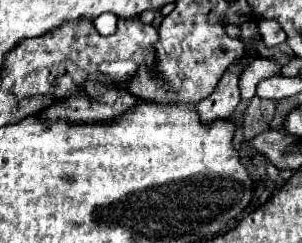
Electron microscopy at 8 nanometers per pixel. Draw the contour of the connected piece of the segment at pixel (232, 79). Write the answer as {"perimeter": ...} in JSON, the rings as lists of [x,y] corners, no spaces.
{"perimeter":[[[241,64],[231,66],[221,82],[217,84],[217,90],[213,94],[209,94],[209,98],[203,98],[197,104],[197,110],[201,114],[203,122],[213,122],[217,118],[229,118],[233,114],[233,110],[237,108],[237,104],[241,102],[241,92],[239,92],[239,76],[243,72]]]}

